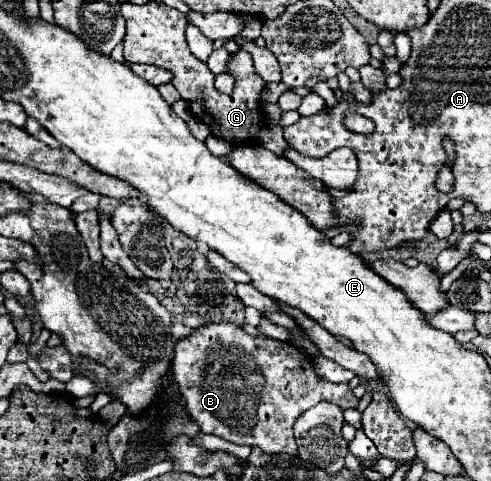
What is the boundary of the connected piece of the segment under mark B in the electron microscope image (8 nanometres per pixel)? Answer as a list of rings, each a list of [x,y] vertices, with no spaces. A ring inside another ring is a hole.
[[[234,323],[200,327],[190,337],[180,339],[174,353],[172,377],[186,399],[190,417],[204,433],[218,435],[236,445],[296,455],[292,425],[306,409],[320,401],[332,401],[342,409],[358,407],[358,399],[346,383],[336,385],[316,377],[312,359],[292,343],[252,337]]]

